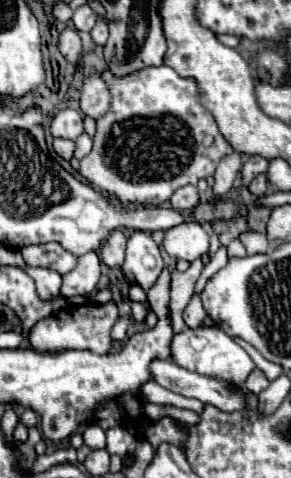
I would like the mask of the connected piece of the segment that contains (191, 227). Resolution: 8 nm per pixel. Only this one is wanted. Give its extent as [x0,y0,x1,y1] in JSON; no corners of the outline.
[164,221,208,261]

